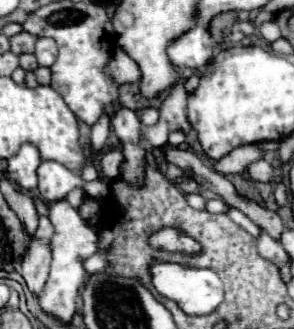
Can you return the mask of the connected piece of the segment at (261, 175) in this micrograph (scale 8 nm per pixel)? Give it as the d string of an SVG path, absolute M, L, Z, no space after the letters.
M256 160L256 162L252 162L250 166L248 166L248 174L250 174L250 178L252 180L256 180L256 182L266 182L266 180L270 180L272 178L272 166L266 162L266 160Z

